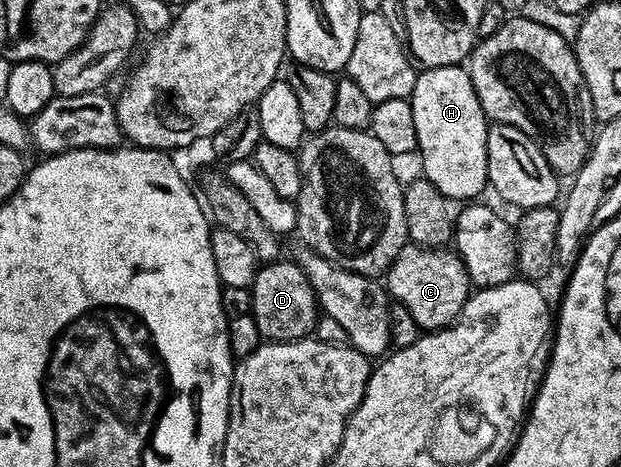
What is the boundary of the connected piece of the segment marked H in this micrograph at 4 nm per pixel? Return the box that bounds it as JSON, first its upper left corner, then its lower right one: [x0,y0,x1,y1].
[409,65,489,202]

